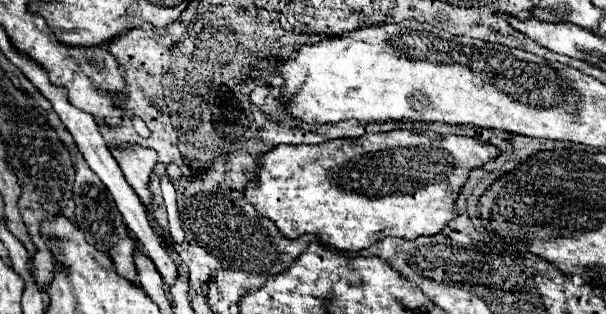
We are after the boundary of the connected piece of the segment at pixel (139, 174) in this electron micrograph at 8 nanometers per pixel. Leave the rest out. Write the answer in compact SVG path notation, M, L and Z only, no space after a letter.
M126 144L120 148L112 148L112 156L120 164L126 182L134 188L142 204L150 206L152 204L150 178L154 174L154 166L158 160L156 150L140 144Z

